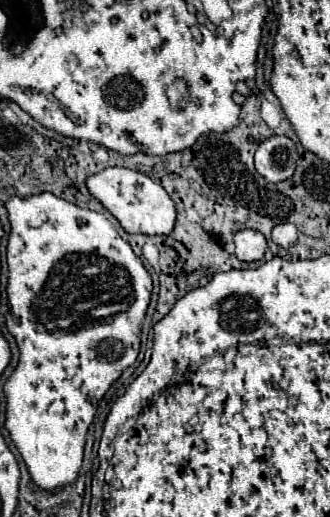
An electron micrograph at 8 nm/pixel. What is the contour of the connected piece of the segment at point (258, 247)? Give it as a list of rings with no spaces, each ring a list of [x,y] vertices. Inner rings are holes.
[[[244,229],[234,235],[234,245],[236,245],[236,257],[246,263],[260,261],[268,249],[268,243],[260,231],[254,229]]]

